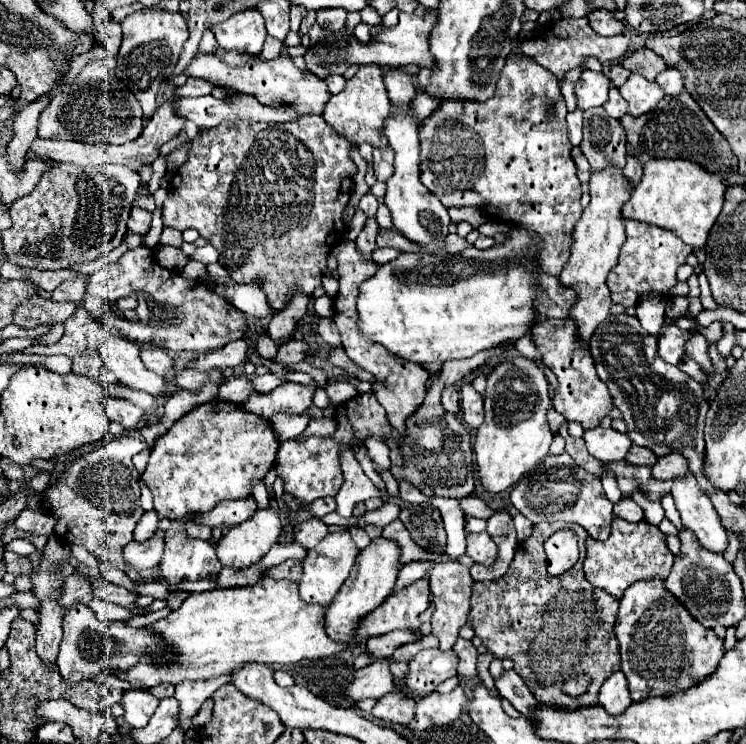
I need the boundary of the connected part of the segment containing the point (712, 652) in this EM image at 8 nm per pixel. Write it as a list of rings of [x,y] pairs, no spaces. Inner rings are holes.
[[[651,580],[651,584],[639,582],[627,588],[619,602],[615,636],[621,650],[621,670],[629,682],[633,702],[647,700],[651,696],[671,696],[675,692],[685,692],[713,674],[725,654],[723,640],[713,630],[707,630],[699,622],[691,620],[691,614],[663,588],[663,580]]]

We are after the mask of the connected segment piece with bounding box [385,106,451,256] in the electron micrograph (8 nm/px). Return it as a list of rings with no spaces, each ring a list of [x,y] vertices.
[[[393,106],[393,112],[387,118],[385,136],[391,144],[391,148],[395,150],[395,174],[387,180],[387,194],[385,194],[385,204],[391,210],[393,226],[403,236],[407,236],[407,240],[427,246],[431,254],[445,256],[447,254],[445,238],[449,234],[447,226],[451,220],[449,220],[447,208],[439,202],[437,196],[427,192],[427,188],[419,180],[419,138],[417,138],[417,122],[415,122],[411,110],[407,110],[403,114]]]

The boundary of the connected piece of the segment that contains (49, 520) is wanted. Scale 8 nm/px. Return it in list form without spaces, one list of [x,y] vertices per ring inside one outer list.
[[[25,508],[17,520],[15,520],[15,526],[19,530],[25,530],[25,532],[33,532],[33,534],[43,534],[43,536],[51,536],[53,534],[53,528],[57,524],[57,518],[51,516],[51,514],[41,514],[41,512],[33,512],[29,508]]]

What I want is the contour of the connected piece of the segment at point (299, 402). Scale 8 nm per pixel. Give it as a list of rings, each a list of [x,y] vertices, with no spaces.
[[[287,382],[273,392],[250,396],[243,407],[249,411],[270,420],[275,414],[303,414],[313,404],[315,386],[303,386],[295,382]]]

